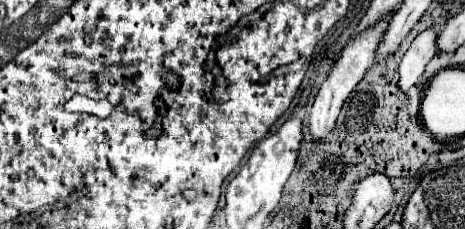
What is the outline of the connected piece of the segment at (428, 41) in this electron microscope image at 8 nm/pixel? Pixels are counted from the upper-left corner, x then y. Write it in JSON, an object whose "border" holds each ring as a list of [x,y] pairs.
{"border":[[[434,28],[424,30],[422,34],[418,34],[414,38],[408,52],[404,54],[404,58],[398,66],[398,74],[400,74],[398,86],[404,94],[408,94],[408,90],[412,86],[416,86],[418,78],[424,74],[426,64],[434,58],[434,54],[436,54],[436,36],[438,36],[438,32]]]}

